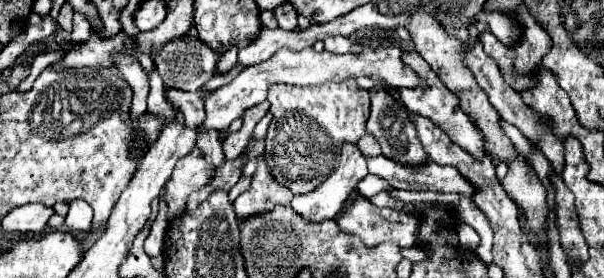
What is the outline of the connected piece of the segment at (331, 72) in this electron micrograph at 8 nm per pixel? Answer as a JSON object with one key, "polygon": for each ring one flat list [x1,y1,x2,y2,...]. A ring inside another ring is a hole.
{"polygon":[[365,45,361,53,357,55,335,55,329,51,321,51,317,53,313,47,305,47,303,51,289,51,289,49,279,49,269,61,265,63,257,63,251,65,247,69,243,69,229,85,215,89,207,101,205,101,205,129,229,129,229,125,239,119,249,107,261,103,267,99,267,91,271,85,275,83,285,83,285,85,297,85,297,87,305,87,305,85,321,85,327,81,347,81,347,79,355,79,355,77,369,77,373,81,385,83,389,87,401,89,401,87,417,87,421,81,417,77,417,73,413,73,407,65,401,63,401,49,395,45,381,45,377,49]]}

